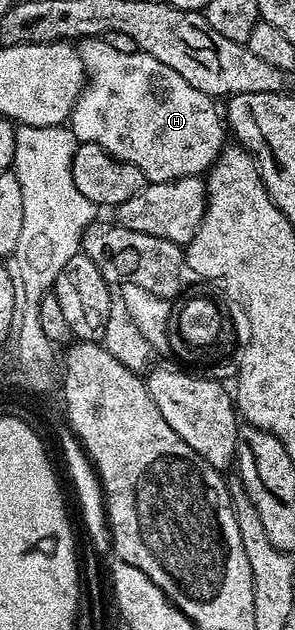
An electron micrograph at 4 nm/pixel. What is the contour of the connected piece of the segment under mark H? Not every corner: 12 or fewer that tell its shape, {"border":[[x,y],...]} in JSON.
{"border":[[83,40],[68,122],[144,171],[197,177],[228,133],[188,79]]}

